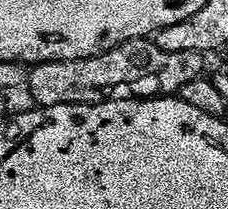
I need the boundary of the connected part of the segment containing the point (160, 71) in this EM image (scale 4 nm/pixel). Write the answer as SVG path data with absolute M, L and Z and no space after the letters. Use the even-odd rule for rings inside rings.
M148 37L135 38L94 58L84 58L74 62L38 62L29 71L27 90L33 93L33 98L37 101L34 103L41 108L56 108L62 104L88 104L110 98L177 96L180 95L185 84L190 84L206 73L205 60L202 55L195 52L167 52Z

